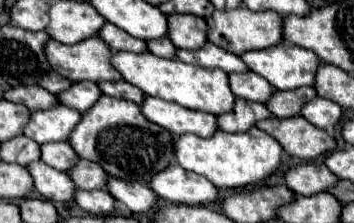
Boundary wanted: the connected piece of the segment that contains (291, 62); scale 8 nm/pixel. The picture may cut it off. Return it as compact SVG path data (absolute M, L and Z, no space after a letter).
M289 42L269 46L265 50L247 50L239 54L247 68L263 76L275 90L295 90L299 86L313 86L315 70L321 60Z

